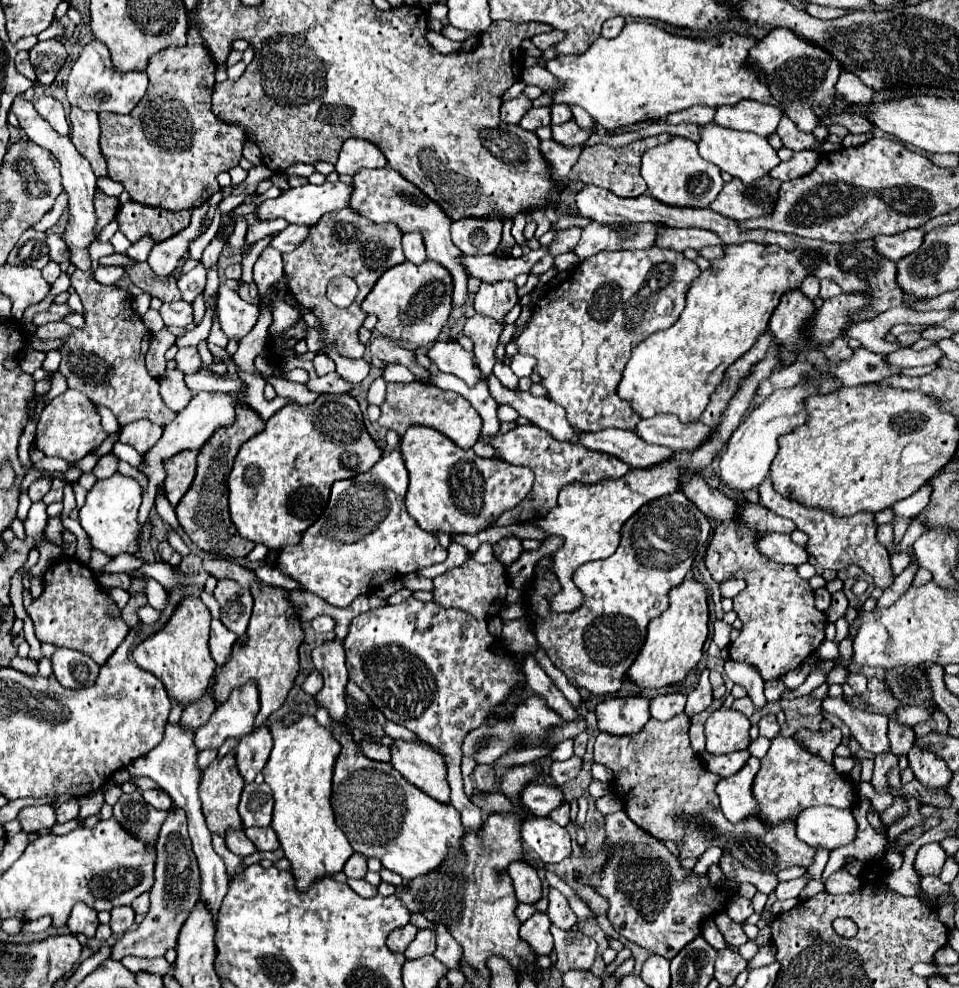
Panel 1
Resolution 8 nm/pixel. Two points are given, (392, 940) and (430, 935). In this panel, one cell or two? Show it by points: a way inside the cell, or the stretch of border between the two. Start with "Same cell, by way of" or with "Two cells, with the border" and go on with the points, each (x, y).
Two cells, with the border (403, 954), (411, 944), (411, 941), (417, 936), (418, 929)

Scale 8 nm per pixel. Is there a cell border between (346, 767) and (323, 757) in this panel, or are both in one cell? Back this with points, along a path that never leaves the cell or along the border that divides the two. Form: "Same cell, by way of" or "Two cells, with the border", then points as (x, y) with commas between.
Two cells, with the border (332, 730), (335, 739), (341, 743), (341, 754), (337, 757), (334, 768), (331, 803), (337, 825), (345, 833), (345, 837), (349, 840), (352, 847)

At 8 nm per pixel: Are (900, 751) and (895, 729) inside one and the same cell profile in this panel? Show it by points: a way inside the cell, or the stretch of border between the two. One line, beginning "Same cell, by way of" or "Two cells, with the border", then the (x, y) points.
Same cell, by way of (898, 747)

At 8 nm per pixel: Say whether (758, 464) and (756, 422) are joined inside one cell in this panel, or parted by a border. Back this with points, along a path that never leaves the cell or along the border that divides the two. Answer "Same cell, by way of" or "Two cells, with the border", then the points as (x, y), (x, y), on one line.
Same cell, by way of (759, 443)

